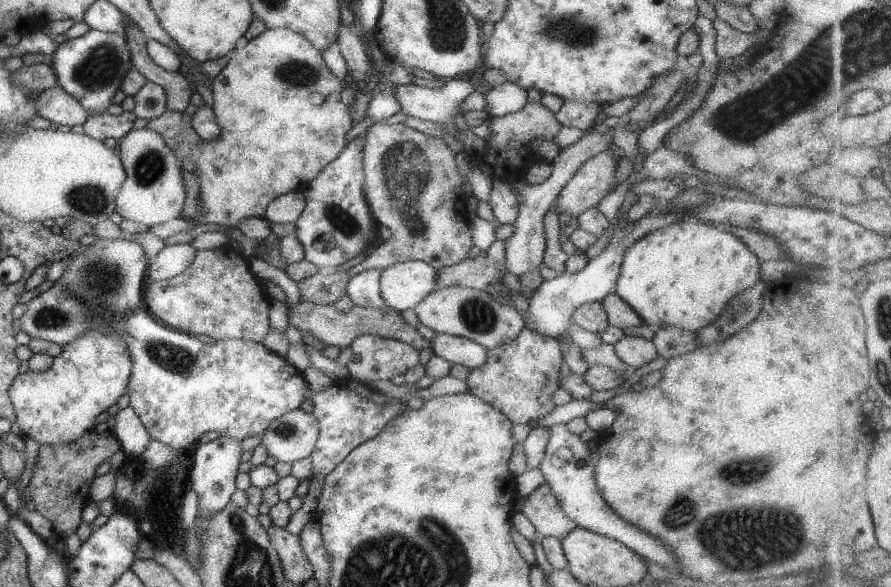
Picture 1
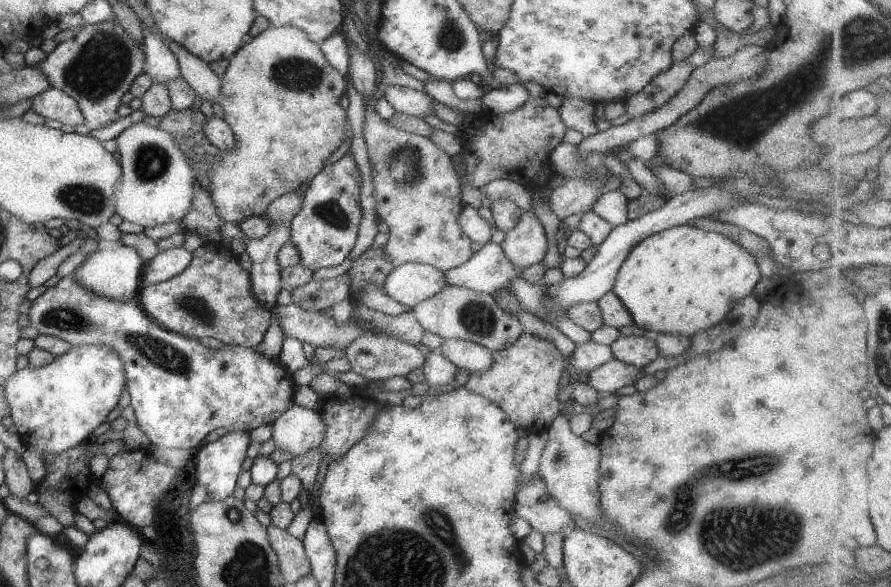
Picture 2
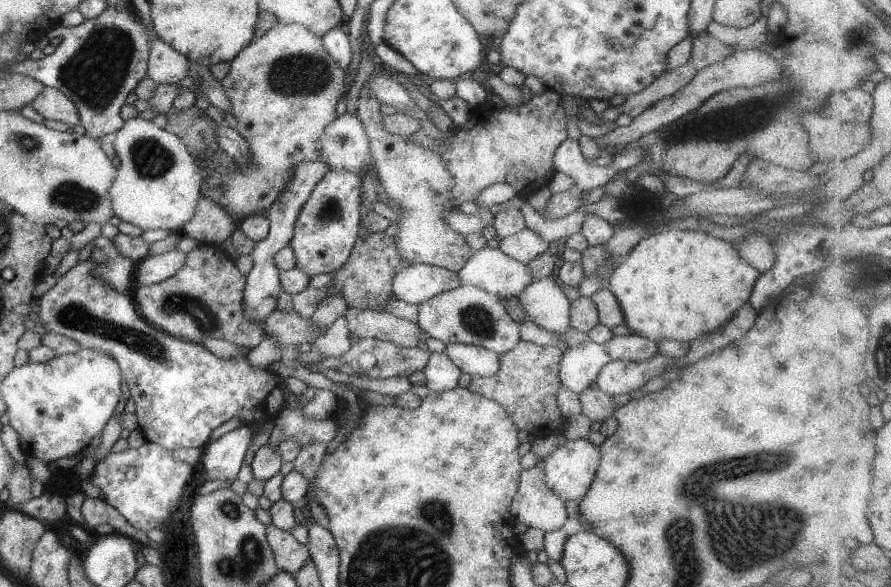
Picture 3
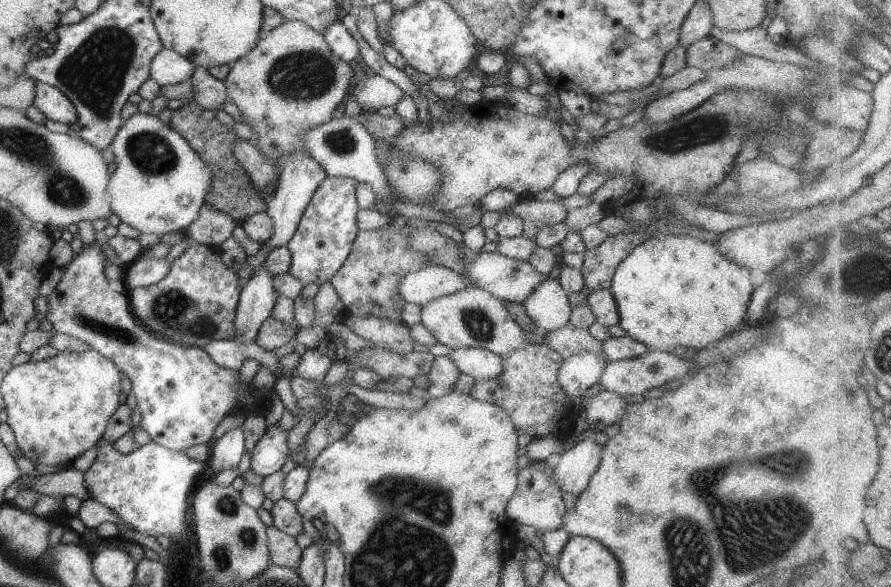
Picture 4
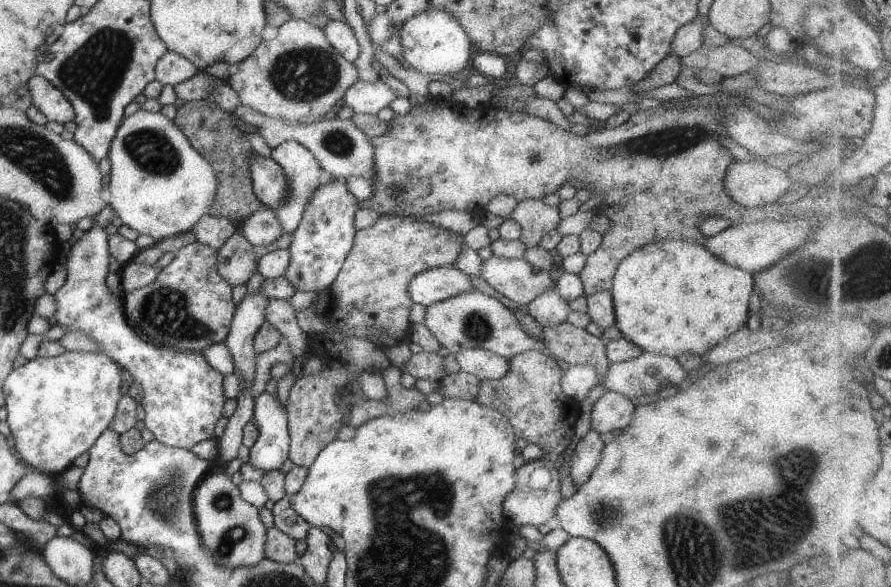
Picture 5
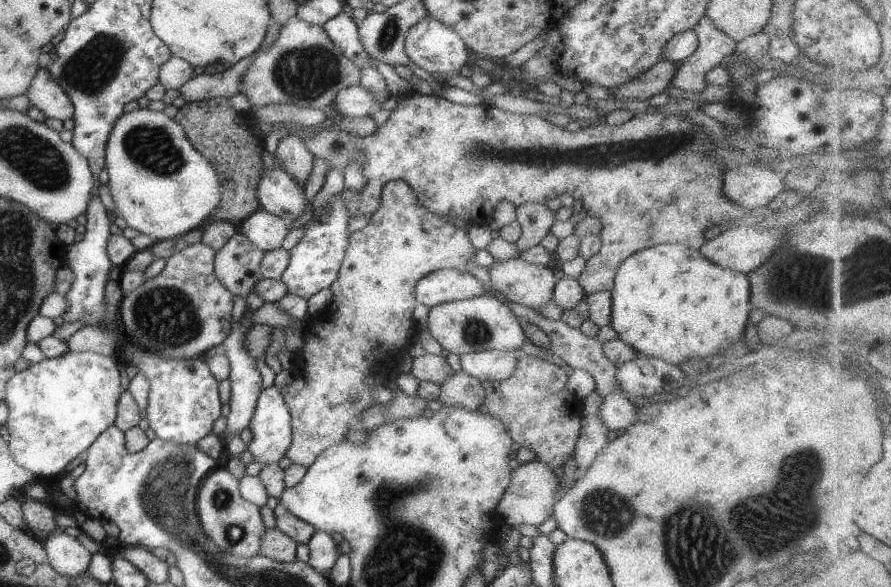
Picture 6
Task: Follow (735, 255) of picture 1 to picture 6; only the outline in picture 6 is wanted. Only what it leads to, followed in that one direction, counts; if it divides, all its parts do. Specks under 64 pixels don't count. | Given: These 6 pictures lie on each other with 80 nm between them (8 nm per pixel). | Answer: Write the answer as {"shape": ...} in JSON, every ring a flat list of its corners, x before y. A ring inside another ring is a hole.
{"shape":[[680,243,639,250,617,266,611,294,611,328,637,353,679,365,693,356,708,359,743,336,748,321,747,276,709,262]]}

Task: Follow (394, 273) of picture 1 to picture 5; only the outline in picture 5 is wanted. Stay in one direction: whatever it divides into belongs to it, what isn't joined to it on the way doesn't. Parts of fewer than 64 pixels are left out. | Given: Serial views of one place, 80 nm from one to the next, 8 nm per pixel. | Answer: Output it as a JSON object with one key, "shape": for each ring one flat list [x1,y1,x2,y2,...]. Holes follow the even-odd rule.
{"shape":[[437,266,415,274,407,282,407,296,412,303,430,306,472,290,470,277,454,266]]}

